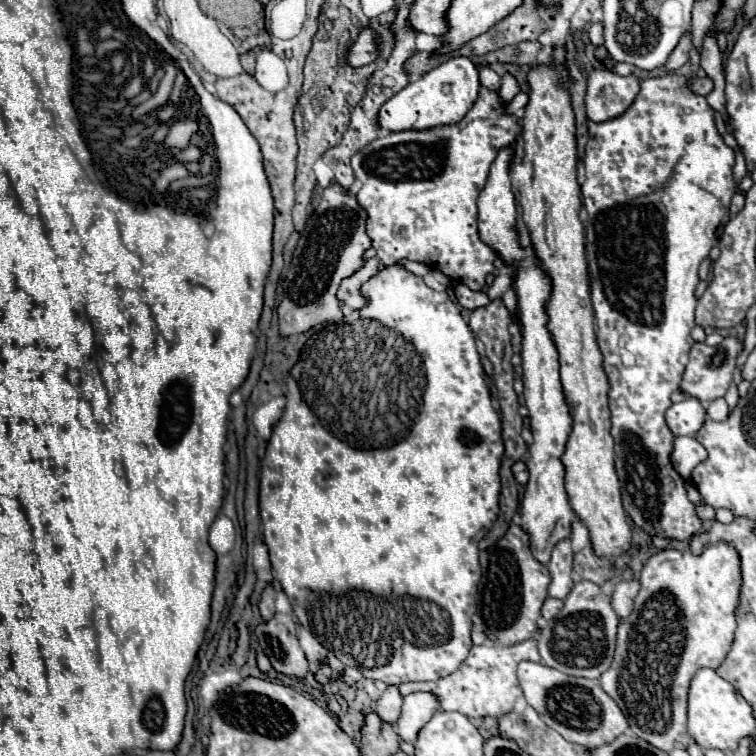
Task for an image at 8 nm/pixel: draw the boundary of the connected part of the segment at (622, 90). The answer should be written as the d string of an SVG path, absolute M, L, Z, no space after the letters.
M592 70L586 76L586 116L592 122L606 122L622 116L636 94L640 82L624 82L622 76L608 70Z

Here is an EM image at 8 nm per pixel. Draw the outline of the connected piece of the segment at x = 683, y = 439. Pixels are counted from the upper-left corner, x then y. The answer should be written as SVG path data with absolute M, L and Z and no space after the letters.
M678 436L674 440L674 452L672 452L672 464L674 464L674 470L684 478L688 480L692 470L708 458L708 452L706 448L692 436Z

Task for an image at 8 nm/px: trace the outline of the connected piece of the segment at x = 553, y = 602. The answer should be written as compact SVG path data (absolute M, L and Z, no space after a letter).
M548 598L542 606L542 616L544 618L554 618L564 606L564 600L556 600L556 598Z

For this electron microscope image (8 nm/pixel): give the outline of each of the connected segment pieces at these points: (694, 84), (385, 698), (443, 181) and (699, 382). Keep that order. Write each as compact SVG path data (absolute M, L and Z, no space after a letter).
M704 76L704 78L692 78L688 84L690 84L692 92L698 92L700 96L708 96L712 92L712 88L714 88L714 82L708 76Z
M388 686L378 702L378 716L382 722L388 722L388 724L394 724L400 716L400 704L403 703L403 697L398 694L396 686Z
M480 88L478 100L470 112L456 124L436 126L428 130L402 130L390 132L366 144L354 158L352 170L362 182L362 190L356 194L362 208L368 210L366 232L372 238L376 254L382 266L392 266L398 260L414 260L440 270L454 282L466 284L472 290L482 290L486 276L494 270L496 252L480 240L478 234L478 206L476 200L486 184L492 162L506 146L514 146L522 126L514 114L506 114L506 104L500 102L498 92Z
M734 336L724 338L722 344L718 344L716 348L708 346L708 344L694 344L692 350L690 350L690 362L686 366L680 388L686 394L690 394L690 396L694 396L694 398L698 398L702 402L716 400L716 398L724 396L730 382L732 382L732 374L734 374L734 368L736 368L736 358L742 352L742 348L744 348L742 340L738 340Z

